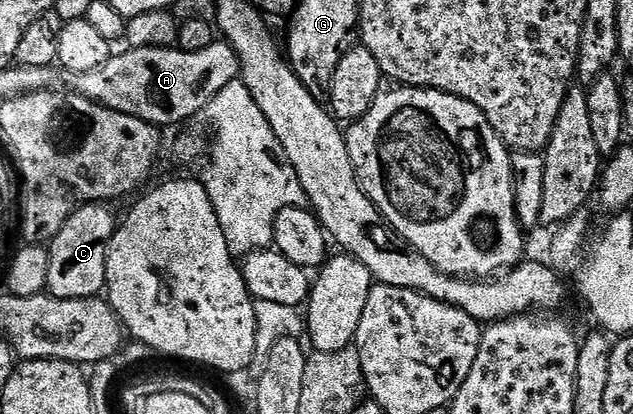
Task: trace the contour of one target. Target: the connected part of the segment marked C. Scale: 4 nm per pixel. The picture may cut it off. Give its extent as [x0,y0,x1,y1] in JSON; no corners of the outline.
[46,203,119,299]

